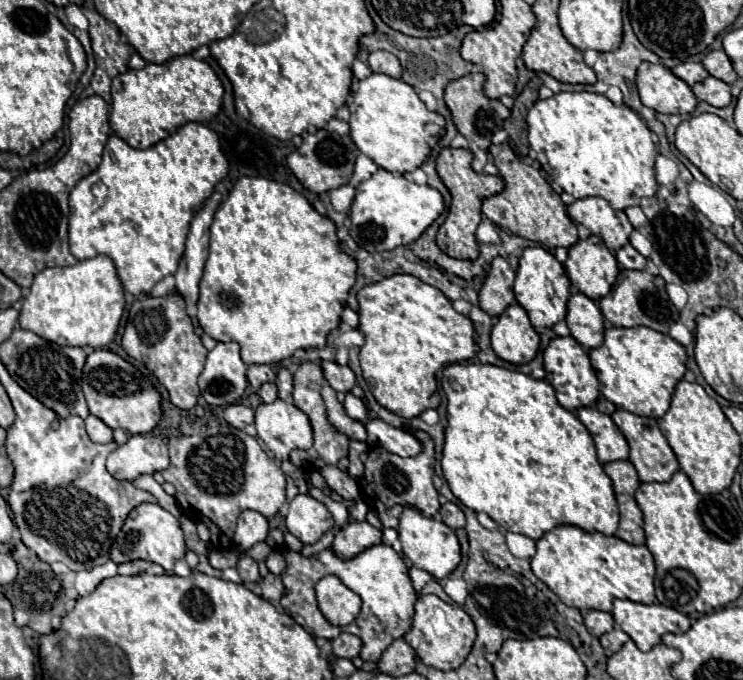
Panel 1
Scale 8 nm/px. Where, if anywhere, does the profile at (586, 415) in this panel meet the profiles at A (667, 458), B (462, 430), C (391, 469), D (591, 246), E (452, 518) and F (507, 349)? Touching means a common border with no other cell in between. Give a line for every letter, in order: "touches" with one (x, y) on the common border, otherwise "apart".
A: touches (621, 434)
B: touches (591, 437)
C: apart
D: apart
E: apart
F: apart

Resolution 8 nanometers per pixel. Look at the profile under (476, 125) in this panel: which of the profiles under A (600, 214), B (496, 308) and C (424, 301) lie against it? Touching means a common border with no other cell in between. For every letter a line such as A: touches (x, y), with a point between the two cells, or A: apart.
A: apart
B: apart
C: apart

